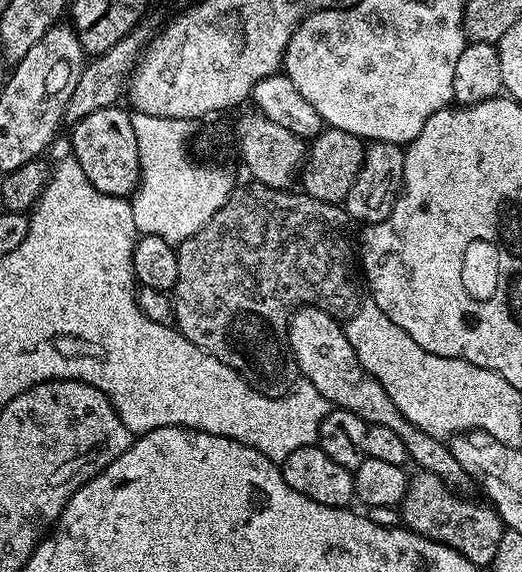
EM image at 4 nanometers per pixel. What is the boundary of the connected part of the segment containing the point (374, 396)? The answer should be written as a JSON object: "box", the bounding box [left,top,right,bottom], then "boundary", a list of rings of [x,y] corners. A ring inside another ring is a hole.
{"box":[288,305,465,487],"boundary":[[[306,305],[292,314],[288,321],[288,349],[299,376],[309,381],[333,406],[349,409],[369,425],[390,427],[390,431],[406,443],[409,458],[417,461],[421,470],[438,475],[449,486],[456,487],[460,480],[465,480],[464,468],[458,463],[455,452],[451,448],[448,450],[441,438],[432,437],[404,418],[377,377],[364,370],[361,354],[356,353],[347,342],[345,326],[325,309]]]}

